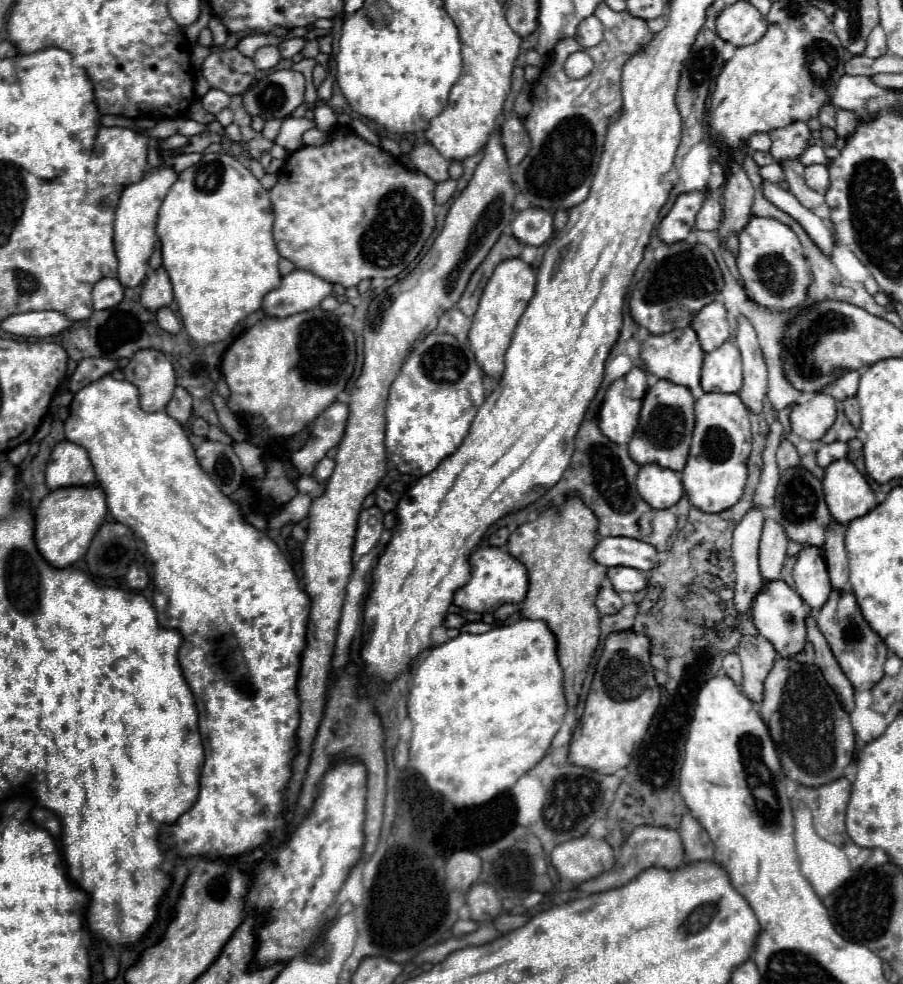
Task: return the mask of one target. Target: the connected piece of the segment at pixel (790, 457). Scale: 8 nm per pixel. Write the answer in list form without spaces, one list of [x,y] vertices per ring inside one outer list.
[[[783,439],[779,449],[777,449],[777,463],[781,469],[787,469],[787,467],[795,467],[799,465],[799,455],[797,455],[797,449],[793,447],[793,443],[789,439]]]

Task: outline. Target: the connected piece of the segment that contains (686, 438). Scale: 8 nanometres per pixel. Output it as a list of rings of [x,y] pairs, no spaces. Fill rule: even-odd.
[[[663,379],[657,381],[655,385],[651,385],[647,395],[643,397],[637,431],[635,431],[633,439],[629,441],[631,459],[639,465],[657,463],[657,465],[673,469],[673,471],[683,471],[687,457],[689,457],[689,443],[691,443],[691,435],[693,435],[693,425],[695,425],[693,405],[695,405],[695,397],[683,385],[669,383]]]

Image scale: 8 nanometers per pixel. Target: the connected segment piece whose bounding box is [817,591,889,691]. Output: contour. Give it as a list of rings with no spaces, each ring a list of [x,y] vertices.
[[[831,591],[829,599],[819,611],[817,617],[819,629],[825,635],[835,659],[839,661],[843,673],[851,681],[851,685],[857,691],[867,691],[883,677],[883,665],[887,659],[887,647],[883,639],[865,623],[865,617],[861,615],[861,609],[857,605],[857,599],[851,591]]]

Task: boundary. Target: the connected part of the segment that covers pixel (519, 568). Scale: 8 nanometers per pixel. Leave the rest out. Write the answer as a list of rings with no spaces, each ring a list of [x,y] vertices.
[[[481,547],[475,549],[469,557],[471,565],[471,579],[459,587],[453,595],[453,603],[461,609],[475,611],[475,613],[493,613],[503,603],[521,603],[529,589],[527,569],[521,561],[517,561],[507,549],[503,547]]]

